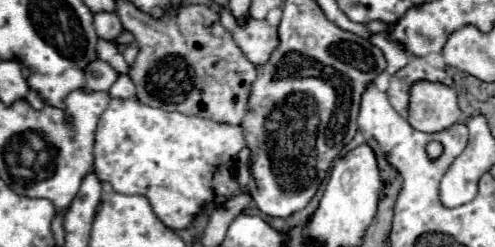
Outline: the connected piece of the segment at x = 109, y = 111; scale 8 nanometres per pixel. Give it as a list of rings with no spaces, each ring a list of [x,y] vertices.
[[[112,98],[96,128],[94,172],[102,182],[110,182],[116,192],[146,196],[164,226],[170,230],[184,230],[192,226],[194,218],[202,212],[202,206],[224,206],[242,192],[234,176],[234,160],[244,146],[246,140],[240,126],[218,124],[182,112],[166,112],[162,108],[146,106],[138,98]]]

